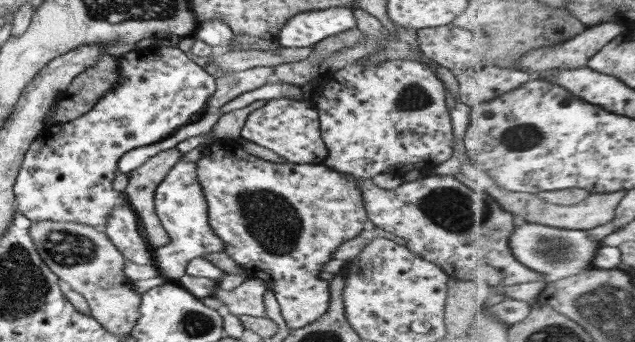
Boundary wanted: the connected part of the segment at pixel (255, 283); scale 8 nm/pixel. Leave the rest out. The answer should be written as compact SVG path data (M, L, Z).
M248 276L231 290L215 288L211 292L211 297L225 305L231 315L261 317L265 316L262 297L267 288L268 283L265 280Z

